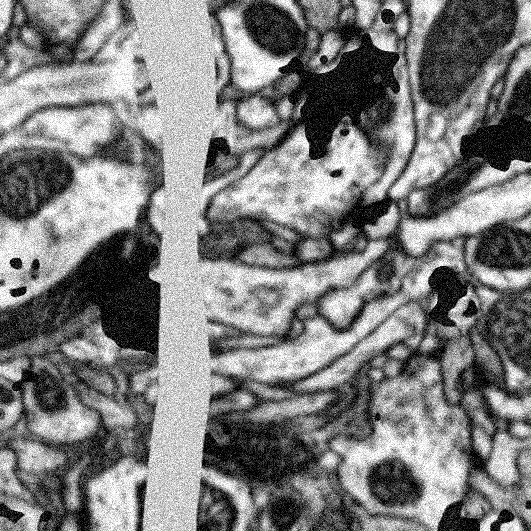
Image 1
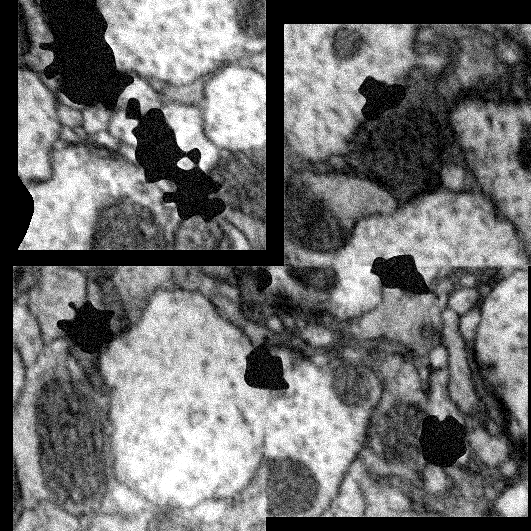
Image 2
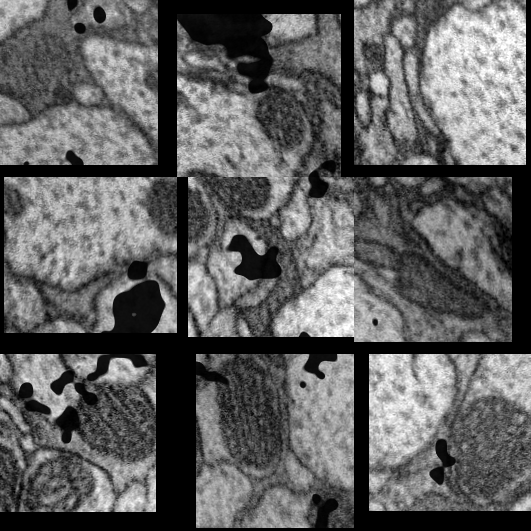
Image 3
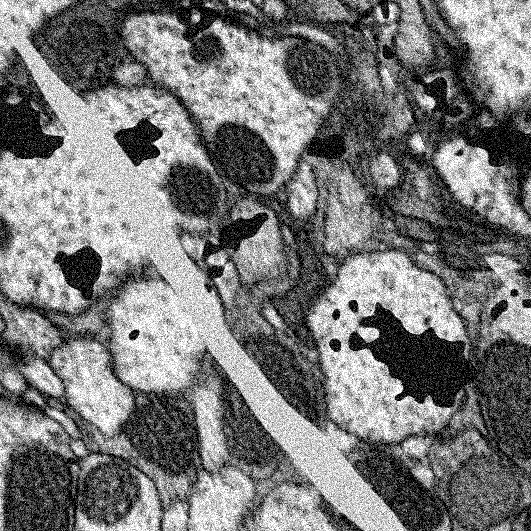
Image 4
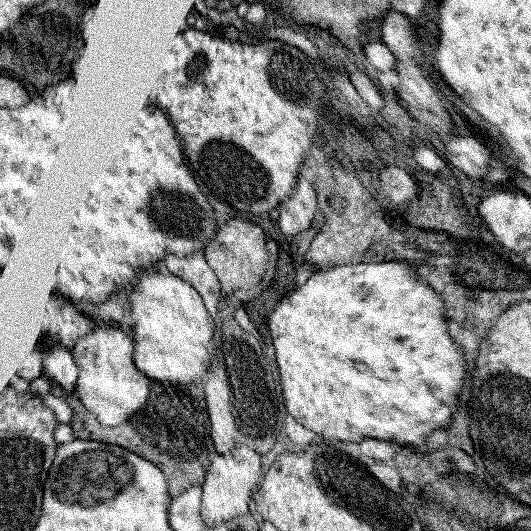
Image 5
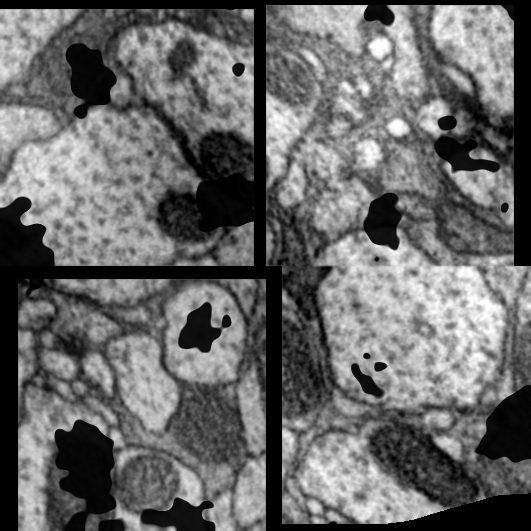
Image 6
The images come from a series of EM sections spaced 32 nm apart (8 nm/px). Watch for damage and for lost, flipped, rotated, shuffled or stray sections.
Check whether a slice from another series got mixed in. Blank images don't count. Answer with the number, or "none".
1

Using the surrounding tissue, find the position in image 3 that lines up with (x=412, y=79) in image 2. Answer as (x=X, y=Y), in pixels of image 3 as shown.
(x=49, y=7)

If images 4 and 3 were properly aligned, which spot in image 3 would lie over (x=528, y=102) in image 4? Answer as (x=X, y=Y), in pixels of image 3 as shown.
(x=501, y=181)

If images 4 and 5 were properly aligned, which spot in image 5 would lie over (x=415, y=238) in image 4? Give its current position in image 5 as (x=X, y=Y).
(x=424, y=250)

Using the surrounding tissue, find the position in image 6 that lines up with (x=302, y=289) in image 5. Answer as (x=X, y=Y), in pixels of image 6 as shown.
(x=313, y=264)

